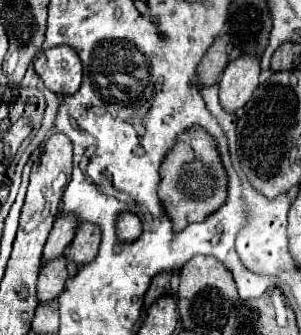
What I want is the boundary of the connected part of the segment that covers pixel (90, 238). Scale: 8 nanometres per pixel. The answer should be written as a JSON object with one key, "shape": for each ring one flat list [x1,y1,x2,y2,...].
{"shape":[[84,223,76,229,76,235,74,235,72,243,68,245,66,259,70,263,82,267,98,255,98,245,100,245,100,229,96,225]]}

